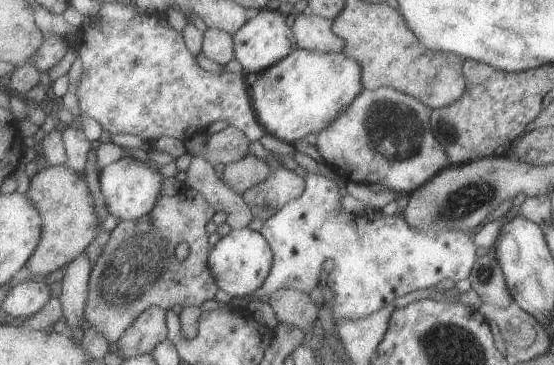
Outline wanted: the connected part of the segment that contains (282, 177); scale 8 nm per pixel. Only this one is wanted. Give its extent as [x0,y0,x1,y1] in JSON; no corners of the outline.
[244,157,307,221]

